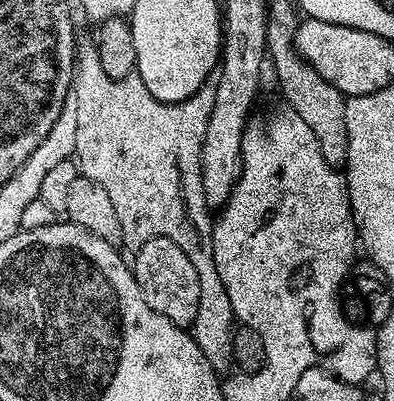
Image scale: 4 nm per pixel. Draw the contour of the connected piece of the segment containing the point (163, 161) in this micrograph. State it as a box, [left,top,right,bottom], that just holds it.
[72,41,236,372]

